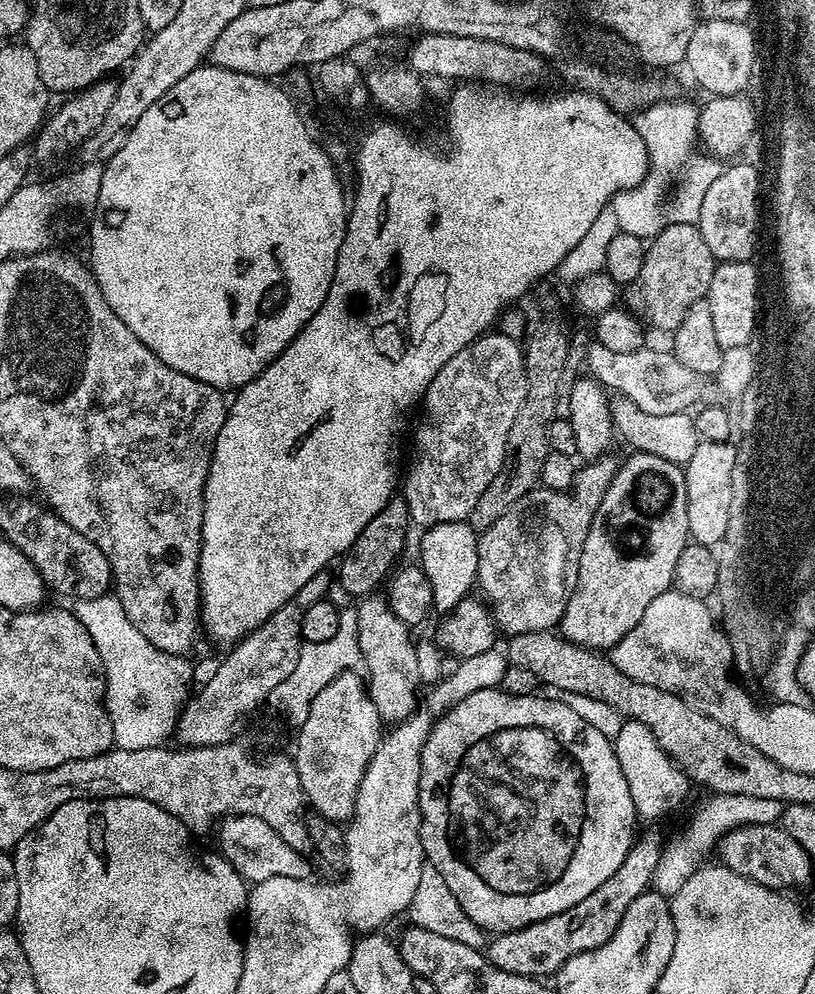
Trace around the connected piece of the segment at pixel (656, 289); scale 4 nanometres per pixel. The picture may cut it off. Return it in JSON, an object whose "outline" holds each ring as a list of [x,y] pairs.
{"outline":[[[695,223],[668,224],[647,245],[642,274],[627,285],[627,307],[641,317],[644,315],[654,327],[661,328],[667,334],[675,334],[678,326],[682,326],[682,318],[686,318],[686,310],[690,310],[694,302],[707,297],[710,278],[714,278],[717,263]]]}

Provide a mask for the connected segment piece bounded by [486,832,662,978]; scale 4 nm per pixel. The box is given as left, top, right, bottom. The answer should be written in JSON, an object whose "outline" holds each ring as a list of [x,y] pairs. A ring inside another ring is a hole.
{"outline":[[[648,832],[641,840],[639,837],[626,854],[622,866],[618,866],[612,877],[598,886],[598,890],[586,894],[582,902],[562,914],[493,935],[486,948],[486,959],[510,974],[533,978],[555,977],[567,960],[580,952],[589,952],[602,946],[612,937],[614,930],[618,930],[622,914],[626,914],[630,902],[649,891],[661,851],[662,841],[658,833]]]}

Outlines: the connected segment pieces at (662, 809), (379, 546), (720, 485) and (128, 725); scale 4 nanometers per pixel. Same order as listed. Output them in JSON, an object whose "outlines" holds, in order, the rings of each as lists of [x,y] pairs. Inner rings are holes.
{"outlines":[[[[625,719],[613,741],[613,748],[623,777],[634,800],[636,815],[639,819],[656,820],[674,808],[684,800],[684,796],[692,790],[691,780],[675,764],[671,757],[667,756],[658,746],[653,732],[648,726],[644,726],[637,720]]],[[[404,498],[389,500],[385,508],[378,510],[378,514],[374,514],[374,518],[370,518],[370,522],[362,526],[362,534],[354,538],[354,542],[339,561],[338,588],[340,584],[341,590],[346,595],[356,596],[355,598],[373,595],[379,589],[376,587],[380,583],[383,585],[386,577],[393,571],[392,563],[395,562],[396,555],[400,552],[400,543],[404,540],[404,531],[408,526],[410,527],[410,517],[406,500]],[[384,575],[386,575],[385,580]]],[[[700,442],[684,468],[688,534],[697,544],[711,546],[723,540],[730,517],[731,482],[737,460],[737,449],[728,442]]],[[[109,594],[98,598],[77,600],[74,611],[78,622],[86,626],[90,638],[94,638],[94,646],[98,646],[98,654],[104,667],[104,705],[108,707],[108,717],[112,723],[112,742],[122,750],[146,750],[158,748],[164,740],[176,731],[176,720],[180,717],[186,701],[189,699],[188,687],[192,684],[192,668],[183,655],[166,653],[152,645],[142,636],[141,631],[130,622],[122,602],[117,596]]]]}

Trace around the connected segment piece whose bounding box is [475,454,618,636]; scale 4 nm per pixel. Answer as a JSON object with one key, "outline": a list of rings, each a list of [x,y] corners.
{"outline":[[[605,454],[595,462],[585,463],[577,471],[576,481],[573,482],[570,490],[557,490],[538,486],[534,491],[527,492],[522,498],[518,498],[518,502],[514,502],[514,506],[510,506],[510,510],[506,510],[506,514],[502,514],[502,518],[498,518],[498,522],[494,522],[494,526],[490,526],[484,532],[479,533],[479,540],[477,542],[478,566],[475,583],[478,585],[478,590],[480,588],[481,593],[479,592],[479,595],[481,597],[489,598],[488,596],[490,596],[492,620],[501,633],[506,632],[506,635],[513,636],[518,633],[547,631],[564,615],[565,608],[569,604],[569,600],[573,596],[576,583],[578,582],[578,566],[582,558],[582,546],[586,546],[586,538],[592,525],[592,516],[598,510],[598,506],[611,486],[612,480],[617,476],[618,464],[612,461],[610,457],[611,455]]]}

